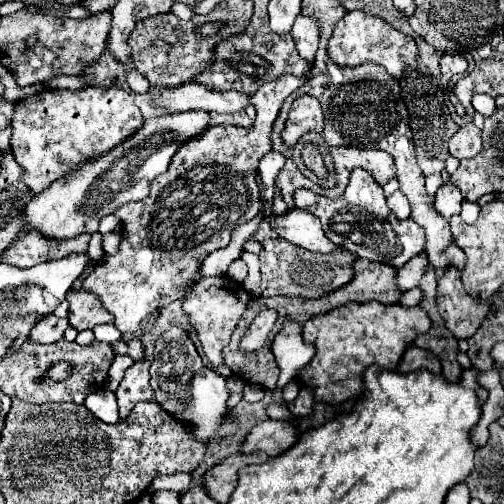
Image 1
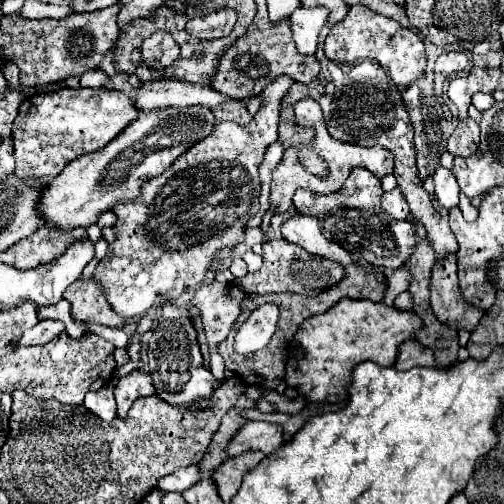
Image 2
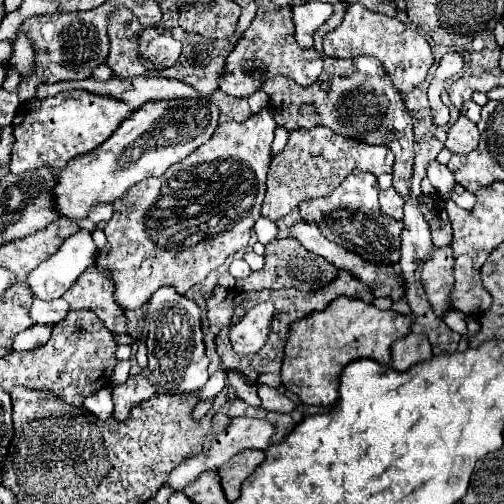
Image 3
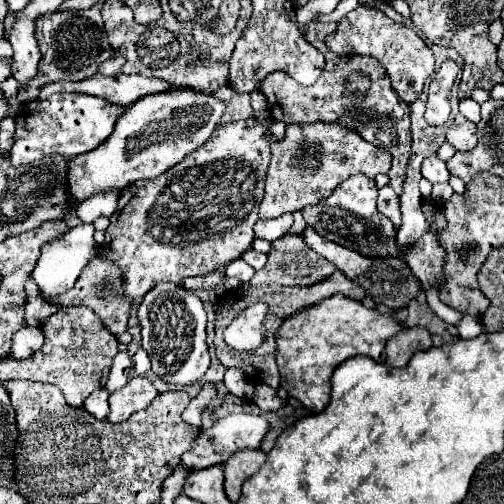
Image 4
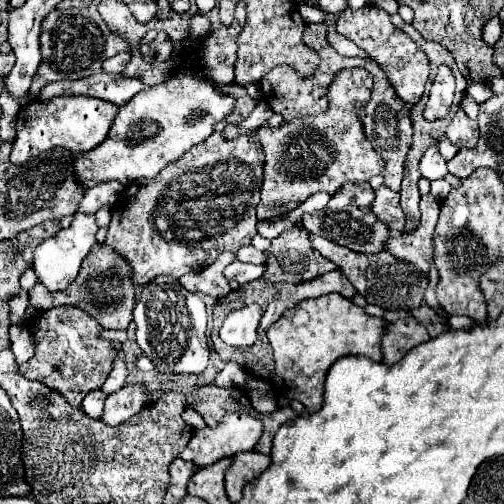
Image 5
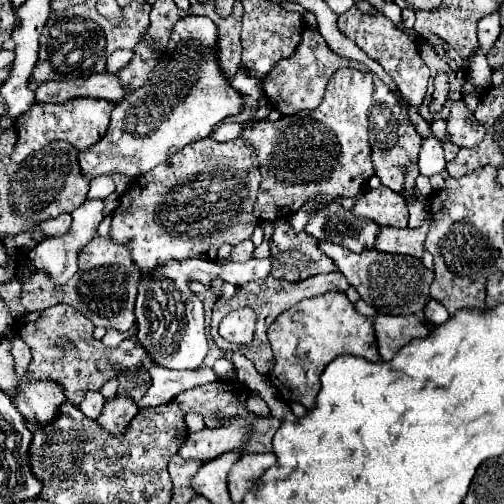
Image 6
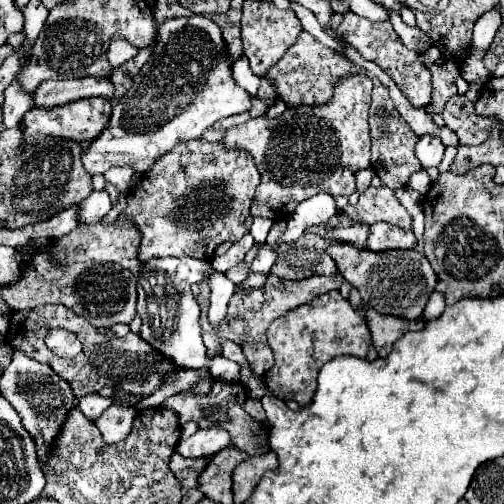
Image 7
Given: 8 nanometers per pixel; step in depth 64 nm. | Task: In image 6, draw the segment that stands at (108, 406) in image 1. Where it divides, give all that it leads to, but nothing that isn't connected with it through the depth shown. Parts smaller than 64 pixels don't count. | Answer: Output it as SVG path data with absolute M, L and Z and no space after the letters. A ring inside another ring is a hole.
M88 392L78 408L80 408L88 418L96 420L96 418L100 416L102 408L104 408L104 402L106 402L106 398L104 398L100 392Z

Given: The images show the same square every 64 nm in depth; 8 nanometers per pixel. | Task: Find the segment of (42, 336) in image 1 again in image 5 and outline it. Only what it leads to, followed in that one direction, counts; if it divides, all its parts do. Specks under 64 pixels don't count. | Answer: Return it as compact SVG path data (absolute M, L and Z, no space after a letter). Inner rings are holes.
M24 324L12 326L10 340L12 340L12 352L14 352L18 364L24 364L34 356L34 340L32 340L32 332L28 326L24 326Z

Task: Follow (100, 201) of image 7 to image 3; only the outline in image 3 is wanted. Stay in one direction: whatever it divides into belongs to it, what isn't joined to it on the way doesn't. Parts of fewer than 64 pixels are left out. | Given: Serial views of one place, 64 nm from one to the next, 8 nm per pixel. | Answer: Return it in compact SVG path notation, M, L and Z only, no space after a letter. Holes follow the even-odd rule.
M80 230L80 232L72 234L70 238L66 238L64 244L60 246L60 250L54 256L50 256L46 262L42 262L38 268L34 268L32 274L26 276L26 286L30 288L32 296L36 296L40 300L56 300L76 282L76 278L88 266L94 264L96 254L98 254L98 250L96 250L96 244L92 240L92 234L86 232L86 230Z

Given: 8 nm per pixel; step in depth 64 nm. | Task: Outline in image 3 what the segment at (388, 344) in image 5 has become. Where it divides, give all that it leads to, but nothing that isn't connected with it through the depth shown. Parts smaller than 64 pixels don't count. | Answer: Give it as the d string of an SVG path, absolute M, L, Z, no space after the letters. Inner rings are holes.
M408 334L396 340L392 346L392 368L398 372L404 372L418 362L430 360L430 356L432 356L432 348L426 336Z

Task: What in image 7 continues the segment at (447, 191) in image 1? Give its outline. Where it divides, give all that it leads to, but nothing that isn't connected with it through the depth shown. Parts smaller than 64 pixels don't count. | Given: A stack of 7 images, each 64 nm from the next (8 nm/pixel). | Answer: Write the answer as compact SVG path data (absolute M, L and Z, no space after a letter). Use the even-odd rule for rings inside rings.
M422 136L416 144L416 156L422 164L422 170L438 168L442 156L444 156L444 144L436 136Z

